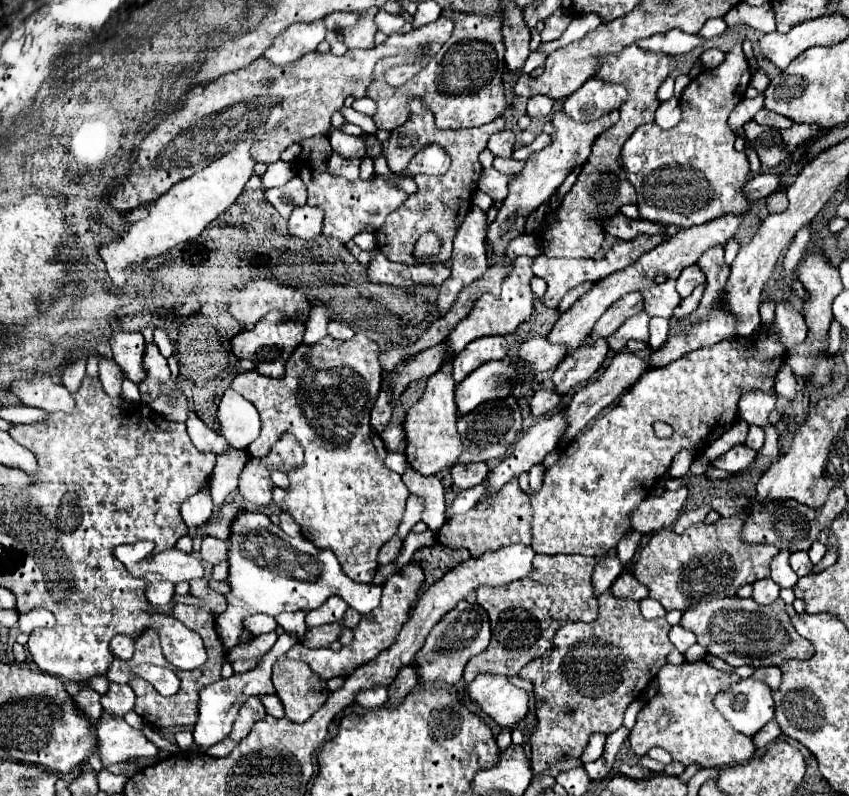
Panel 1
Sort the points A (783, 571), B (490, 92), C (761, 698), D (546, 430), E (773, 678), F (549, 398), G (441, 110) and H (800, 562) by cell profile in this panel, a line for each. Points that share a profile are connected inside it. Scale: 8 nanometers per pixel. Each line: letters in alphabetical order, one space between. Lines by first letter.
A
B G
C
D
E
F
H

